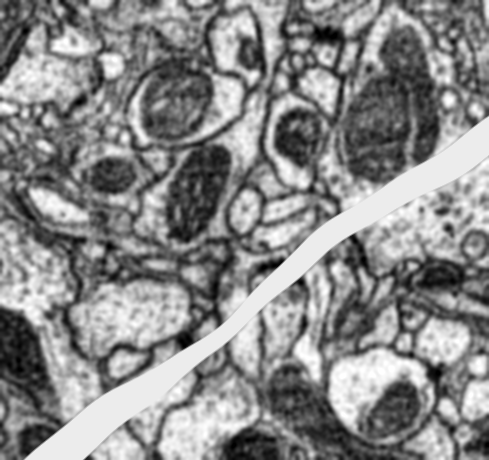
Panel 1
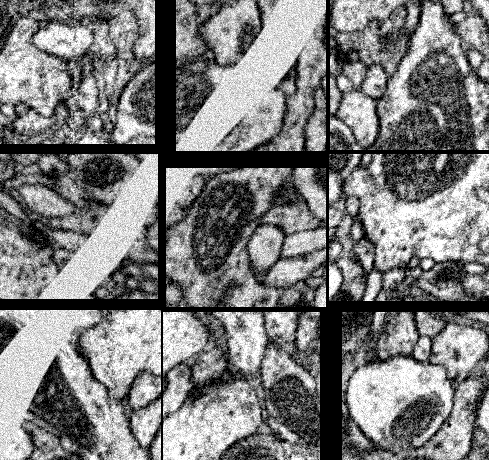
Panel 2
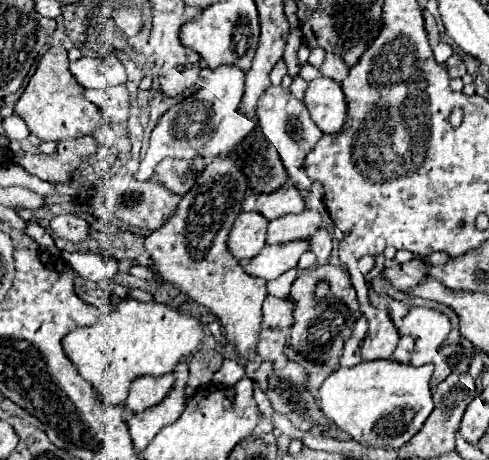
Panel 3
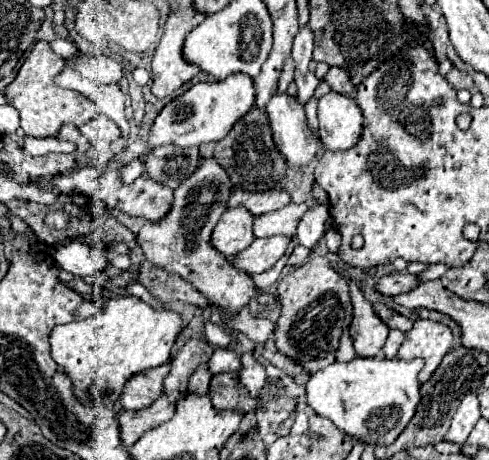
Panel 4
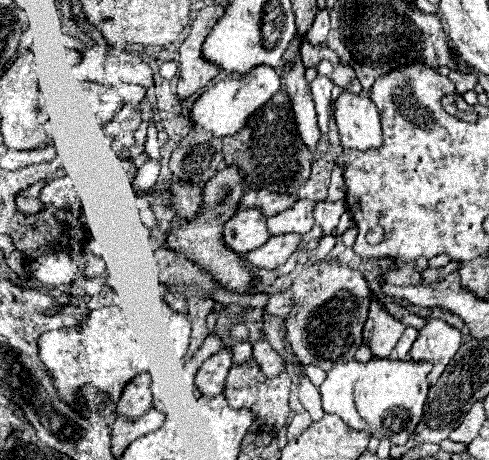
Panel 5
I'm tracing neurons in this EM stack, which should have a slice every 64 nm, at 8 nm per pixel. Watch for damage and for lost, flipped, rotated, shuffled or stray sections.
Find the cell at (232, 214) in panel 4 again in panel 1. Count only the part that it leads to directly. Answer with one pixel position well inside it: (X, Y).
(245, 213)

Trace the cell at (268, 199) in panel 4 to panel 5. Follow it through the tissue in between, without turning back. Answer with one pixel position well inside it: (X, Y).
(272, 204)

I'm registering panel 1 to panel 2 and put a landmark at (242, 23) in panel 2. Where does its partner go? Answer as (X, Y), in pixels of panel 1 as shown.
(240, 29)

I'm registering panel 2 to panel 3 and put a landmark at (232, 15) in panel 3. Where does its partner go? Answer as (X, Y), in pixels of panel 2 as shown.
(239, 11)

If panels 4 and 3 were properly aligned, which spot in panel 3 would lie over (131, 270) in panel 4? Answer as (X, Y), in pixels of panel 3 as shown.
(140, 279)

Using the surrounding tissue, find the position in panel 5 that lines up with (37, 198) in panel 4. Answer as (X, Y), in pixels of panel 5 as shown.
(14, 206)

